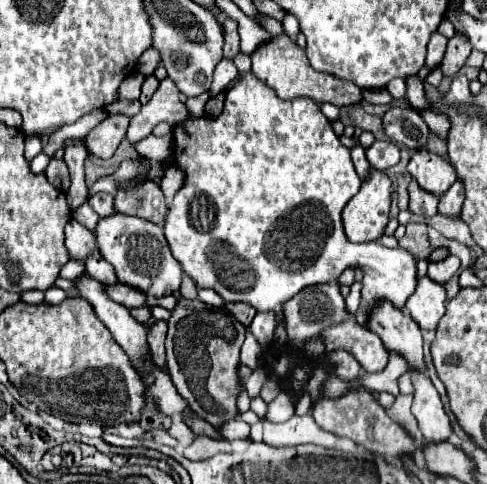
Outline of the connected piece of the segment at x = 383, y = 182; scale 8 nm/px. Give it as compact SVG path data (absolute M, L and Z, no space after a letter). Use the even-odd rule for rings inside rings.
M370 168L370 176L364 178L360 192L344 206L342 220L344 220L344 230L350 242L370 242L376 240L378 236L384 234L384 228L388 224L388 212L392 204L392 180L384 170Z

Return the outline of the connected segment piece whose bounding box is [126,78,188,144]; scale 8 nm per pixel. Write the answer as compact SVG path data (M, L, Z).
M164 78L150 102L144 104L142 110L130 120L126 138L136 144L146 138L156 124L168 122L170 126L178 126L178 122L184 118L188 118L188 108L184 102L180 102L176 84L170 78Z

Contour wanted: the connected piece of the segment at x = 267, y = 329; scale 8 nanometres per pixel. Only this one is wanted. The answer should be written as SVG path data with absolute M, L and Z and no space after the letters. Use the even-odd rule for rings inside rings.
M258 312L250 324L250 332L258 340L258 344L270 344L274 340L274 312Z

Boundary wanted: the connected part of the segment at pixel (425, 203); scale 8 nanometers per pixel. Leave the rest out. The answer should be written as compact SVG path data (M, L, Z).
M416 180L410 182L408 192L410 192L410 212L412 212L412 214L434 216L434 214L438 212L440 196L432 194L432 192L424 192L424 188L420 188Z

